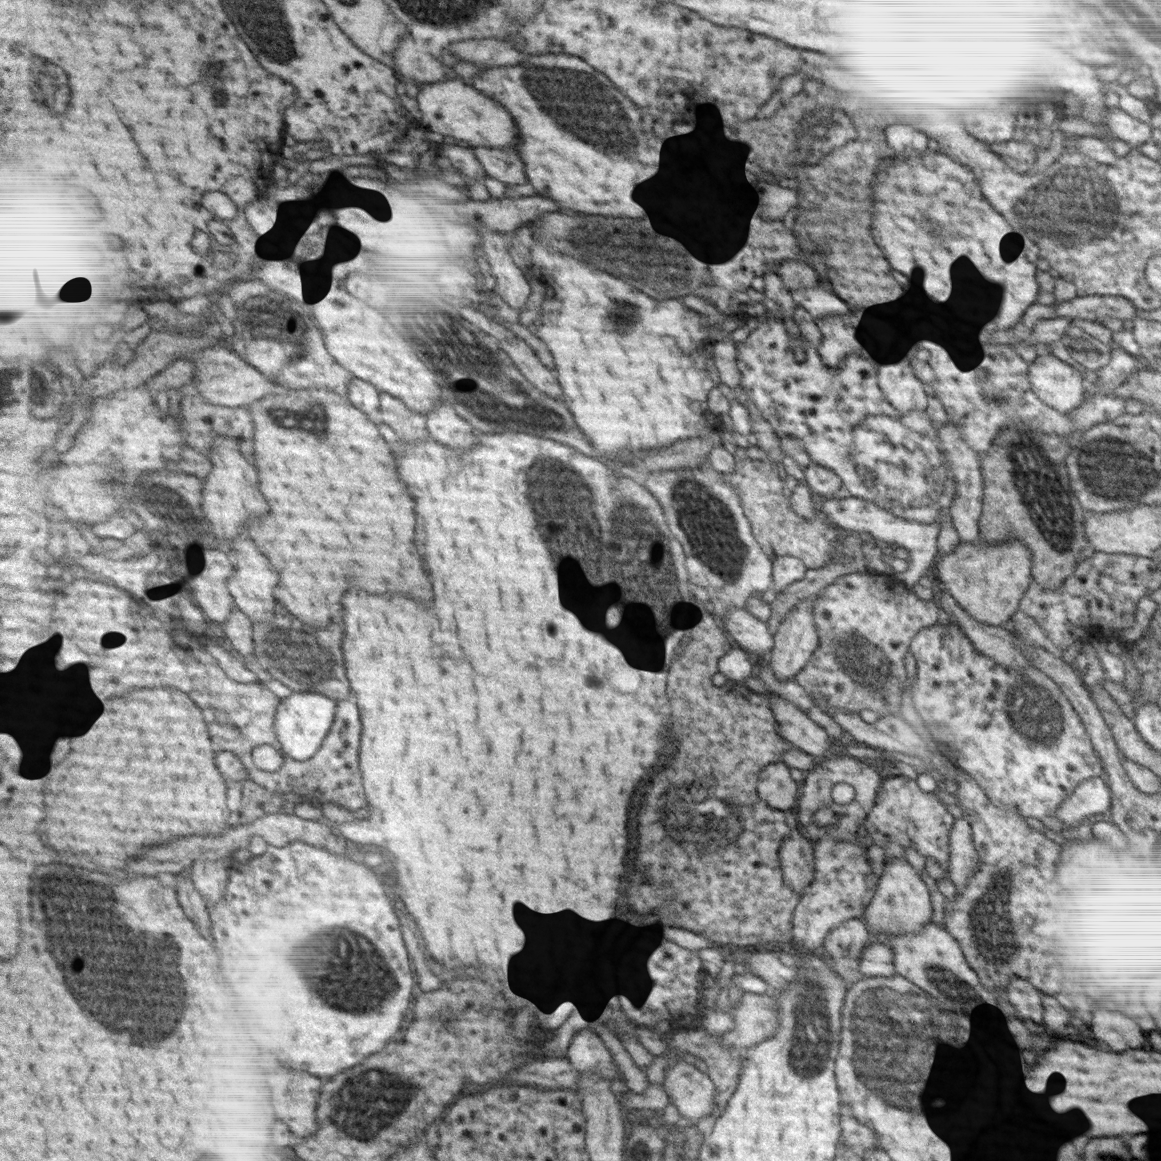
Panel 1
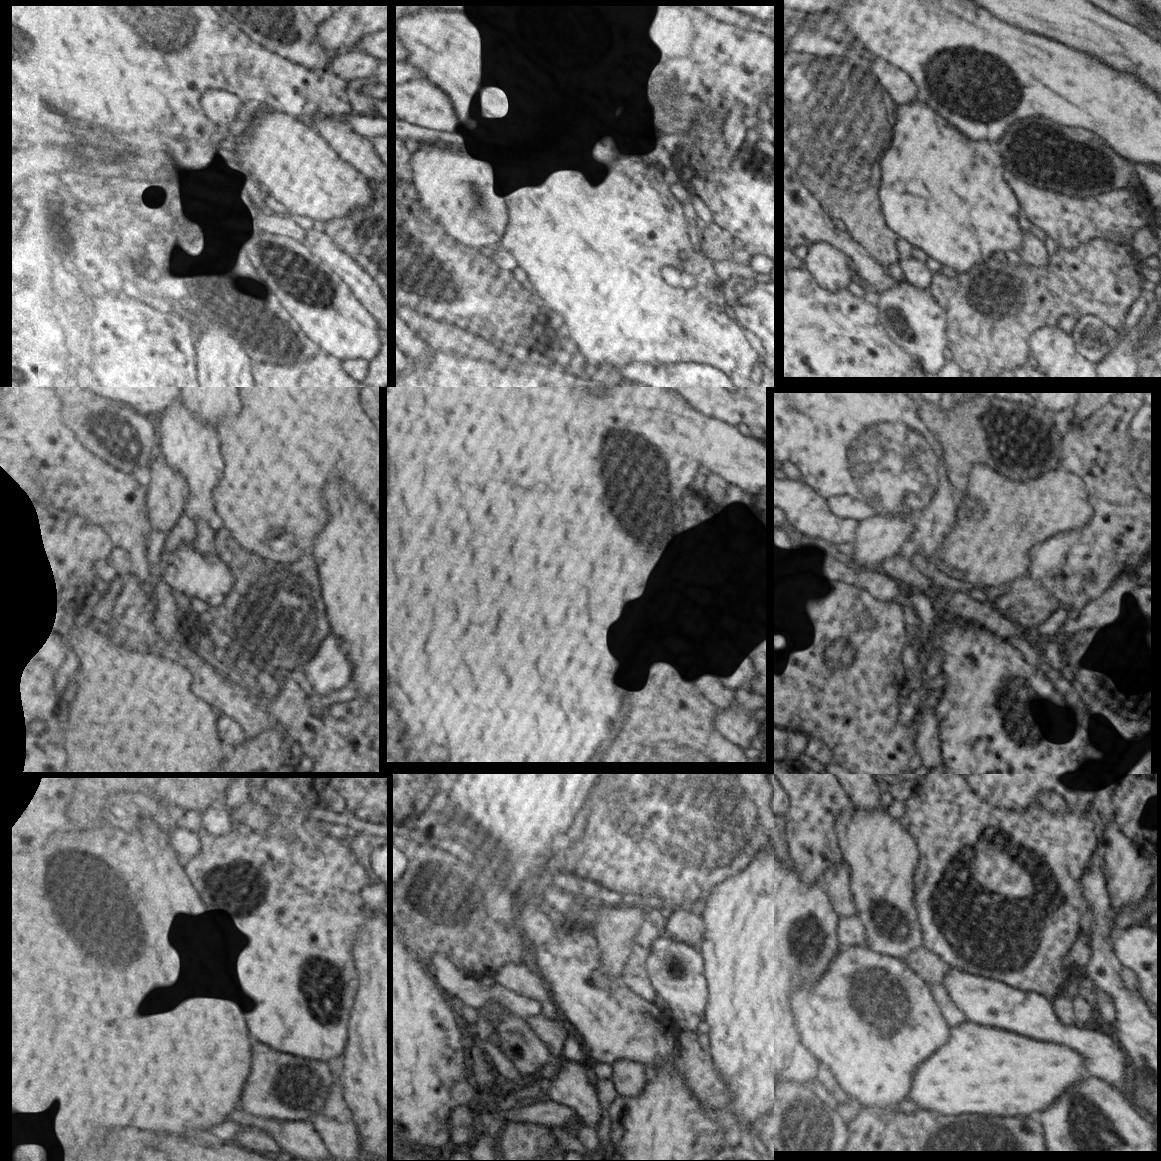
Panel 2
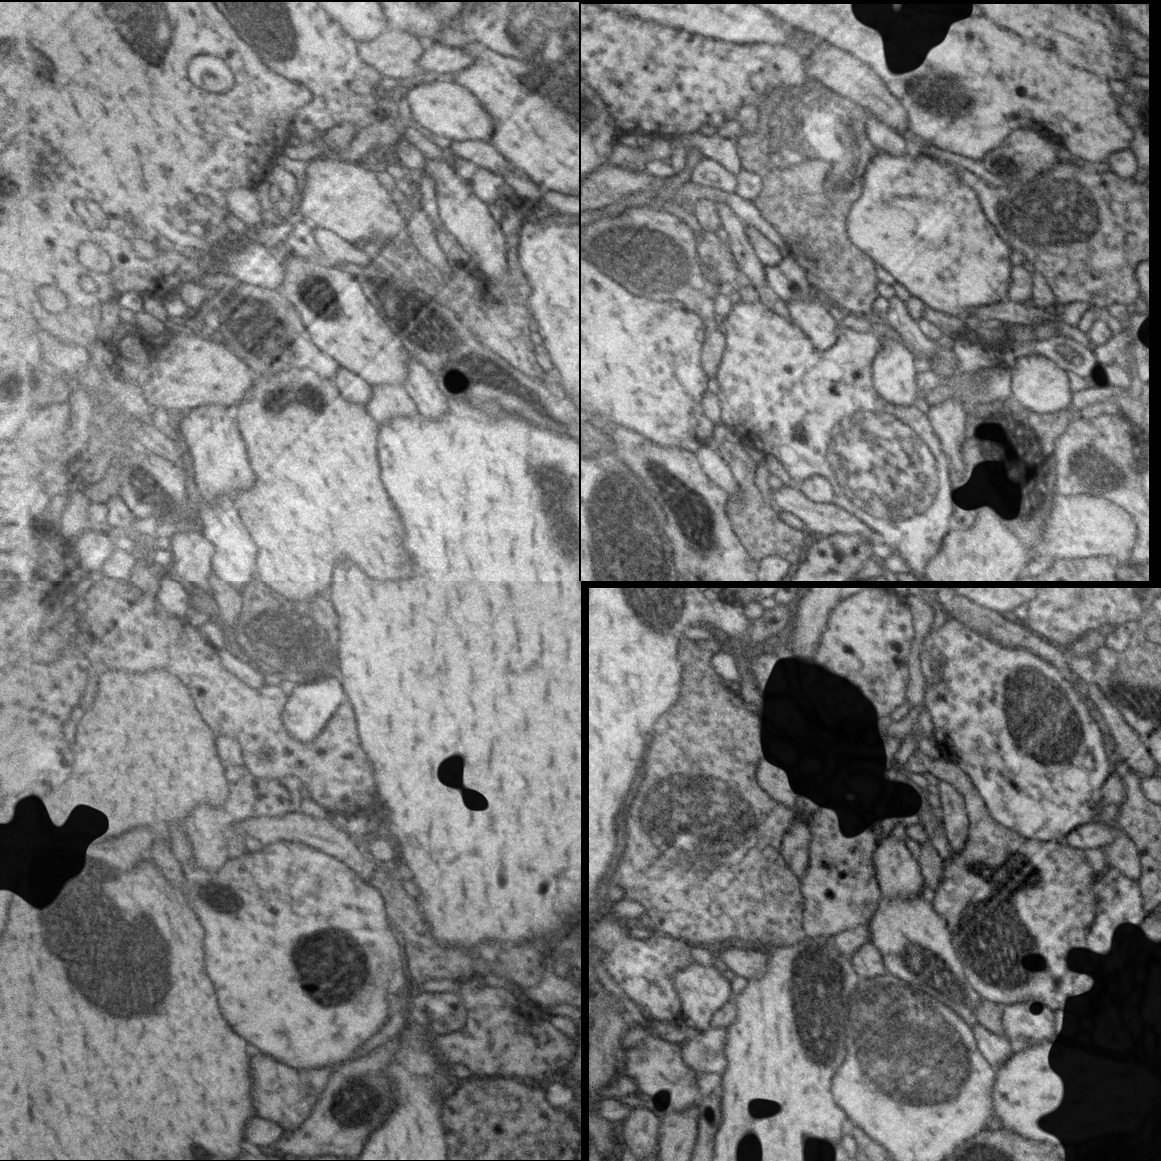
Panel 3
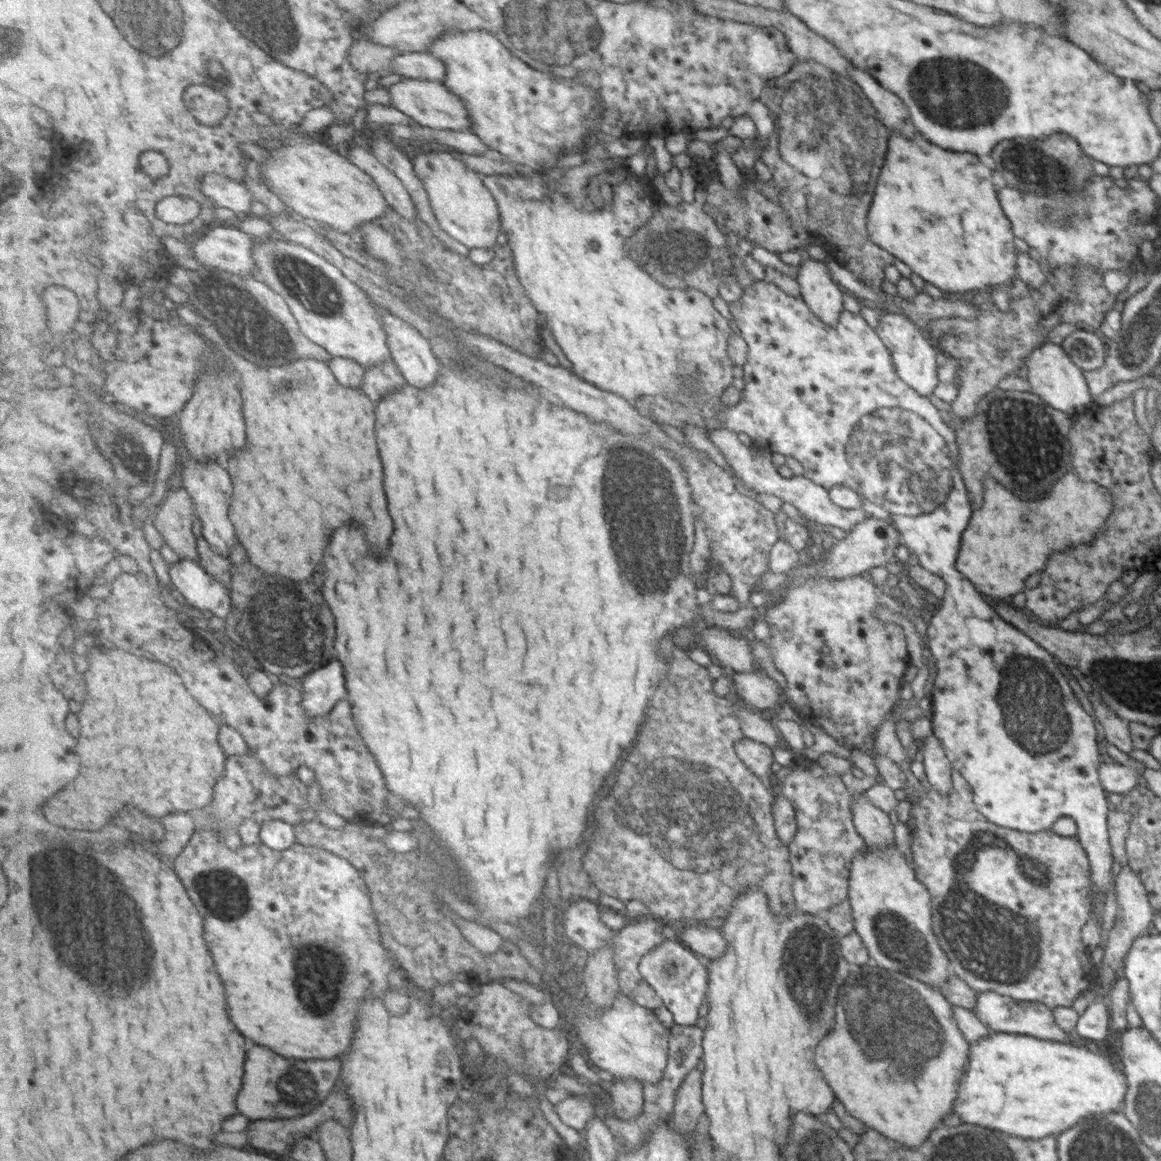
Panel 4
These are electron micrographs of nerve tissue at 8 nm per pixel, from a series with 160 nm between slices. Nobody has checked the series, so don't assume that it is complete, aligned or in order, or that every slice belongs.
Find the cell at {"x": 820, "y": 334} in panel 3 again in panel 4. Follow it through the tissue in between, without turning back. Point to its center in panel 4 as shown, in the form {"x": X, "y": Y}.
{"x": 824, "y": 297}

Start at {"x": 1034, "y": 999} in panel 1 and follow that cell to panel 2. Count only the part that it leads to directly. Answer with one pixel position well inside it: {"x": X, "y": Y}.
{"x": 984, "y": 1001}

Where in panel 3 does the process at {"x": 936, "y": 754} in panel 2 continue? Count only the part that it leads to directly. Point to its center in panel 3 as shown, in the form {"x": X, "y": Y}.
{"x": 955, "y": 822}

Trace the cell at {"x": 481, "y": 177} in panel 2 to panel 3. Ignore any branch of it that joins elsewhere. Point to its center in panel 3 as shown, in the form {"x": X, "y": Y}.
{"x": 469, "y": 221}

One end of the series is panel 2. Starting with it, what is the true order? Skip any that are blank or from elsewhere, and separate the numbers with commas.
2, 4, 3, 1

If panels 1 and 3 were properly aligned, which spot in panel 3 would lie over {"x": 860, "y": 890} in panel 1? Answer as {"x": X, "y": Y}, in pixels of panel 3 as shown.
{"x": 868, "y": 897}

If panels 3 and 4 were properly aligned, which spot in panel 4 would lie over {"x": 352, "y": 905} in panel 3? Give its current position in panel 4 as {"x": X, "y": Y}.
{"x": 352, "y": 907}

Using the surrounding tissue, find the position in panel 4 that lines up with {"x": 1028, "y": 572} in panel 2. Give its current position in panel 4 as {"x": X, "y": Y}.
{"x": 1038, "y": 566}

